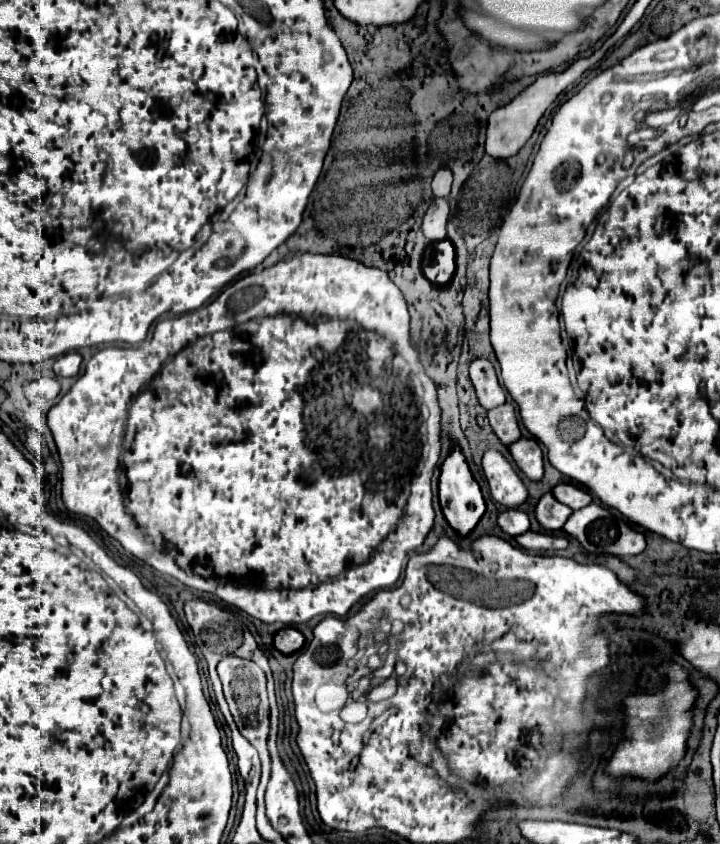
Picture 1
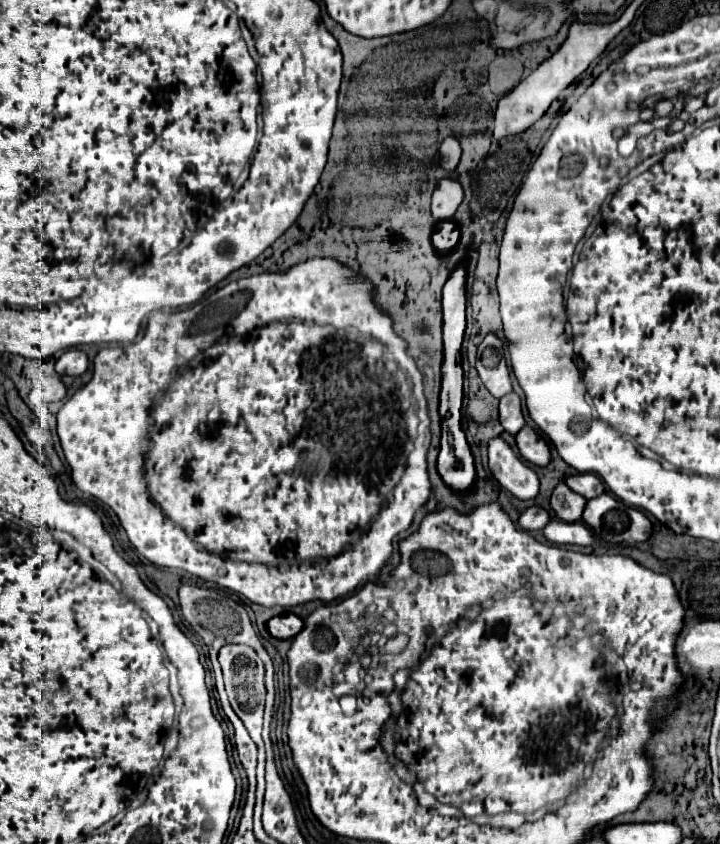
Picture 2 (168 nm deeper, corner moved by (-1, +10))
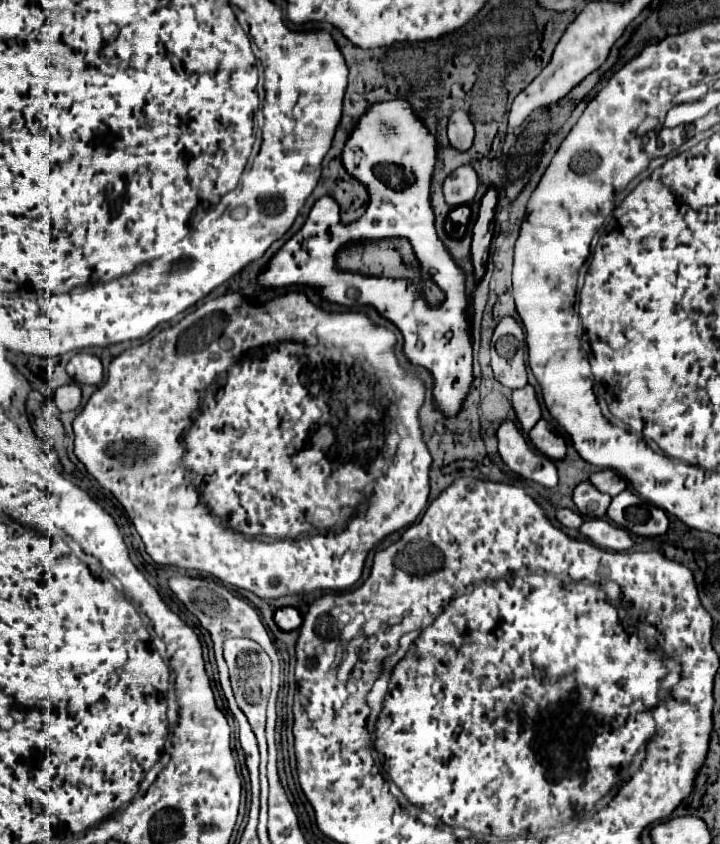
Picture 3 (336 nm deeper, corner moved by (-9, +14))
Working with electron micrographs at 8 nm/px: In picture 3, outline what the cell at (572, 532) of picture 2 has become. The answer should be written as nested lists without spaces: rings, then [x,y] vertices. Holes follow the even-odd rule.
[[[603,518],[597,520],[585,520],[585,526],[579,528],[579,532],[589,538],[593,544],[607,548],[607,550],[629,550],[635,546],[631,534],[619,526],[615,526],[613,522],[607,522]]]

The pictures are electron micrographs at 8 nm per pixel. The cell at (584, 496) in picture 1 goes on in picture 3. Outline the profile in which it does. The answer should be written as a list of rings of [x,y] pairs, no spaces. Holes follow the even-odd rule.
[[[601,470],[591,474],[591,484],[597,486],[597,490],[609,494],[609,496],[617,496],[627,488],[627,480],[623,480],[621,476],[617,476],[613,470]]]

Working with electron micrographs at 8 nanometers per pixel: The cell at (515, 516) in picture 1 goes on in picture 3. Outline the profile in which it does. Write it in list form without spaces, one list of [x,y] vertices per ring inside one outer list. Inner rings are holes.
[[[559,508],[559,510],[557,510],[557,520],[559,520],[563,526],[567,526],[567,528],[579,528],[579,526],[585,522],[585,518],[583,518],[579,512],[565,510],[565,508]]]

